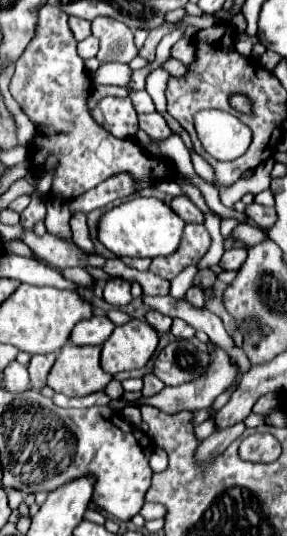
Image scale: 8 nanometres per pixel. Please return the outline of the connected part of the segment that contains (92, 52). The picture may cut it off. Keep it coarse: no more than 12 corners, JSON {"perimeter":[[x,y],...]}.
{"perimeter":[[91,35],[79,41],[81,57],[95,57],[99,51],[97,39]]}

